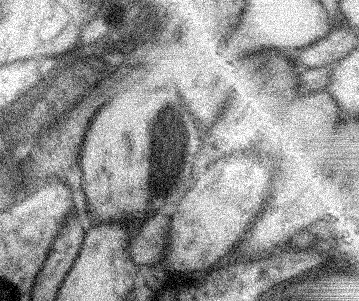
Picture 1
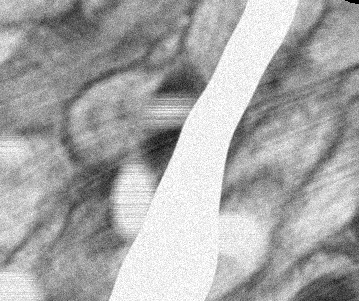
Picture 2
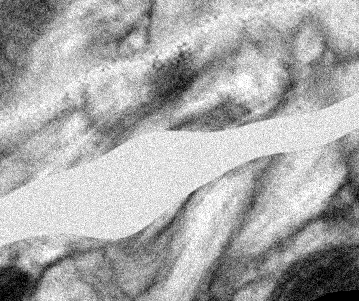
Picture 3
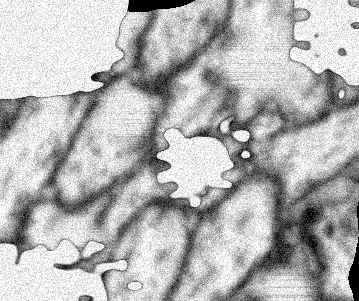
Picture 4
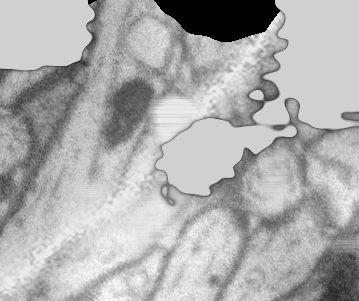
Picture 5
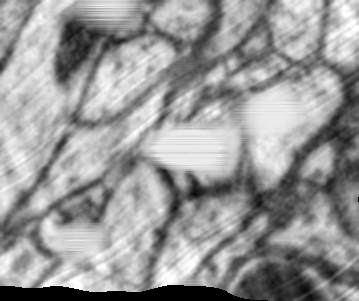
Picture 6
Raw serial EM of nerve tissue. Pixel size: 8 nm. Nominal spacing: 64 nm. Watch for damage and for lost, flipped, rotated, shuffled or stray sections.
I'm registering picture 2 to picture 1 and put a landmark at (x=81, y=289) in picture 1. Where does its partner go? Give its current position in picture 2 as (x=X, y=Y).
(x=55, y=271)

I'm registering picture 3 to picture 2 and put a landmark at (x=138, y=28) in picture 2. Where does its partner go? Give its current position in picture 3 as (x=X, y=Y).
(x=103, y=24)

